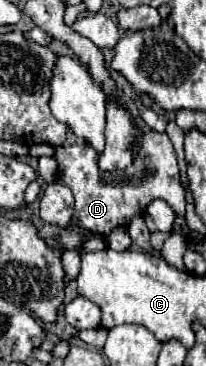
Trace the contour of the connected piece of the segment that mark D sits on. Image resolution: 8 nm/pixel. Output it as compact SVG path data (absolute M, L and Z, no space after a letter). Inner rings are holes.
M155 130L143 134L135 160L129 168L121 172L103 172L97 166L99 152L89 144L71 144L59 146L55 152L55 160L59 164L57 176L75 196L75 214L73 220L79 222L85 230L109 236L117 226L129 226L129 222L139 216L139 210L145 210L153 200L165 200L175 214L185 214L185 192L179 178L177 156L167 134L159 134Z

